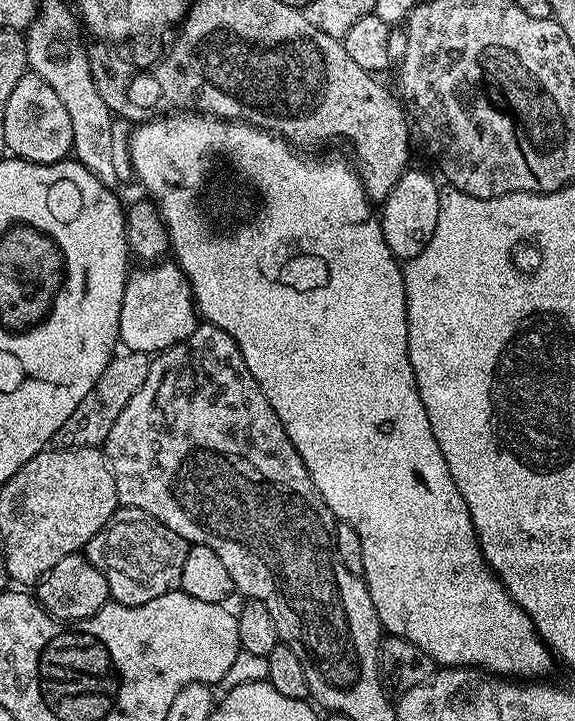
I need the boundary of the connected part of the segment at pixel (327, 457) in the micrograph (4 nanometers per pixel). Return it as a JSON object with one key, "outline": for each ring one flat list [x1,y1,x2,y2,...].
{"outline":[[176,110,171,114,173,116,157,115,155,118,152,118,152,189,147,192,147,195,150,197,152,203,156,205,160,213,160,218,164,221,164,228,168,231,170,252,171,255,176,255,173,256,174,263,184,271,184,277,188,280,188,284,192,288,192,297,196,299,197,313,199,313,207,323,226,330,226,334,230,334,230,338,234,338,234,342,238,346,238,350,242,354,242,358,254,378,254,382,258,382,262,394,266,394,266,402,270,402,274,414,278,414,278,422,282,422,282,426,286,430,286,434,290,438,294,450,298,450,298,454,306,466,308,477,314,482,318,494,324,499,332,515,336,517,337,521,349,524,358,534,358,538,362,542,362,562,364,563,362,579,368,586,368,593,374,602,374,610,380,619,381,629,383,629,385,633,393,636,401,636,410,642,414,642,414,646,418,646,418,650,430,654,432,661,445,668,479,668,501,678,547,677,544,675,551,670,552,660,554,664,553,653,550,651,548,645,545,644,544,639,538,634,534,622,513,602,512,595,504,589,503,582,496,579,496,573,489,568,488,563,484,560,480,543,476,537,476,527,470,518,470,510,466,506,466,502,462,498,458,486,454,486,454,478,450,478,450,470,446,466,446,458,442,458,442,450,438,450,438,442,434,438,434,430,430,430,430,418,426,418,426,406,422,406,422,398,418,394,414,370,410,366,410,358,408,357,408,323,406,322,404,274,396,257,393,256,390,249,386,246,386,238,380,229,380,221,377,213,375,211,372,213,373,205,370,203,368,195,364,193,364,183,360,181,357,169,353,167,351,163,348,165,346,161,339,160,336,156,324,156,321,160,316,156,303,156,302,153,295,152,295,150,292,149,295,147,293,147,289,141,285,140,284,137,277,136,274,132,268,132,264,128,255,128,253,124,245,124,234,120,218,120,215,116,205,116,191,110]]}

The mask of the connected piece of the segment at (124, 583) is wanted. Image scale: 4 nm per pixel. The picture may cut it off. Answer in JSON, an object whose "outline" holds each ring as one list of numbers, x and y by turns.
{"outline":[[117,507,106,526,90,538,86,549,88,561,106,578,108,595,117,604,142,606,167,592,179,589,182,562,186,562,189,543,170,526,137,508]]}

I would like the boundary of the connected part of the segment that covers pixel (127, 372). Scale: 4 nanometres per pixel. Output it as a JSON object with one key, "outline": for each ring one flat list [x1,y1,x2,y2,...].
{"outline":[[125,351,115,355,91,387,90,394,78,404,70,418,59,427,53,436,53,445,64,449,101,447,107,440,114,422,118,420,118,415,127,402,130,402,130,398,141,389,149,373,150,364,151,359,145,352]]}

